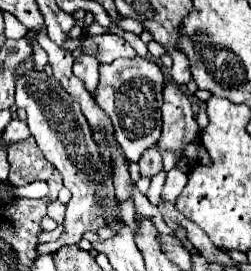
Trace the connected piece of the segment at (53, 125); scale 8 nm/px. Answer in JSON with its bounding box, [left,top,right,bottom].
[16,70,116,255]

